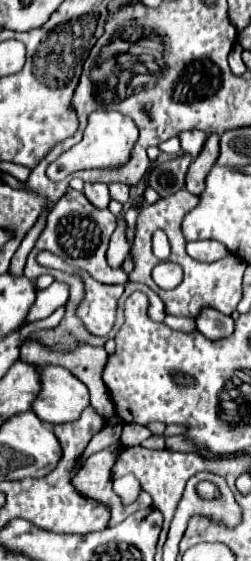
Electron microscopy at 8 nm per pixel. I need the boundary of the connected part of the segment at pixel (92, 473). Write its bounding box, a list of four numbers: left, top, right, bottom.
[73,442,151,527]

